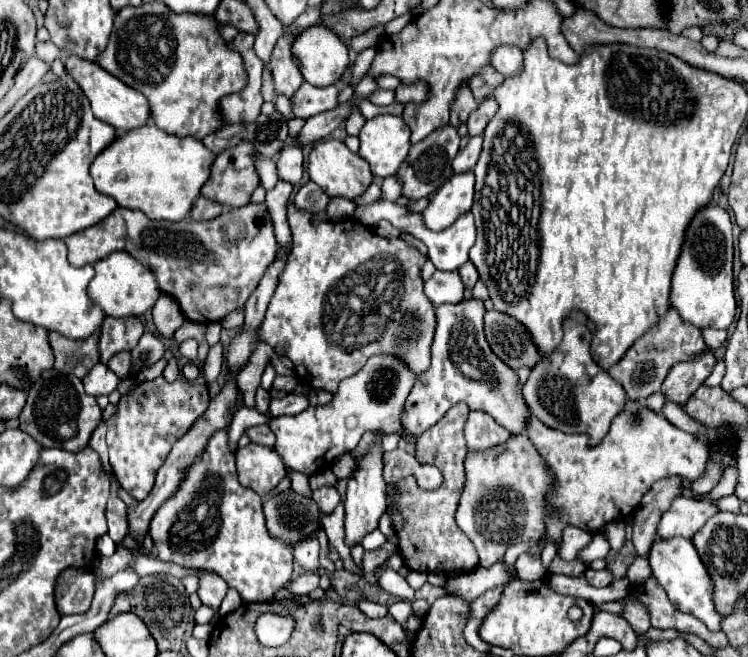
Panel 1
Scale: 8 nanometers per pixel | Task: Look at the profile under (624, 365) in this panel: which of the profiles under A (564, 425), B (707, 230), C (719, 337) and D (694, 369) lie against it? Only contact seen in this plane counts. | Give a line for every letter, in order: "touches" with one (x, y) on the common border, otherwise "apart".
A: touches (619, 383)
B: touches (684, 319)
C: touches (705, 340)
D: touches (679, 362)

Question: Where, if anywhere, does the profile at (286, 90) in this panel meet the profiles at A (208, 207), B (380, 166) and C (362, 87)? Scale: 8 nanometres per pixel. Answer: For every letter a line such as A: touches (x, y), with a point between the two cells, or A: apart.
A: apart
B: apart
C: apart

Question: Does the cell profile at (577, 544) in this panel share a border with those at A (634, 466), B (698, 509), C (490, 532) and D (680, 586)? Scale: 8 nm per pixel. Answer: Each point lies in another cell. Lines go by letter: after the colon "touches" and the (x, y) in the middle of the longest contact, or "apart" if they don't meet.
A: touches (574, 526)
B: apart
C: apart
D: apart

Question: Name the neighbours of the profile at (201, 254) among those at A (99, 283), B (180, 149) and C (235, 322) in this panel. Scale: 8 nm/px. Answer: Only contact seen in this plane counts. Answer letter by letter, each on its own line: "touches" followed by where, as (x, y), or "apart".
A: touches (137, 261)
B: touches (150, 217)
C: touches (232, 311)

